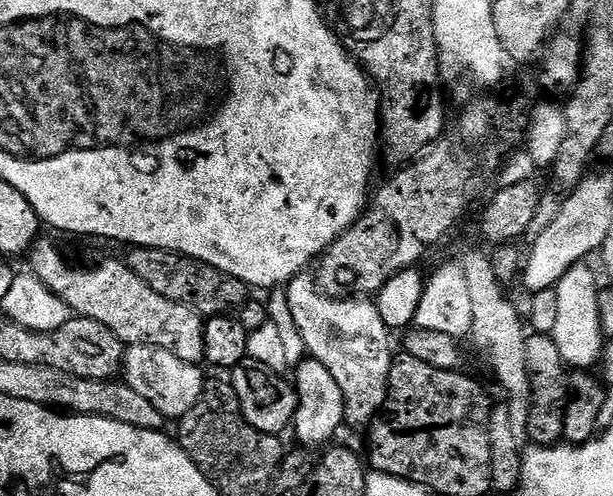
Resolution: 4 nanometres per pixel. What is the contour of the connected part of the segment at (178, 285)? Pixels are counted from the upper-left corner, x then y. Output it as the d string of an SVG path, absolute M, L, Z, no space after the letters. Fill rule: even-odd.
M136 246L126 252L127 267L141 280L145 280L145 284L149 284L157 296L165 296L165 300L187 306L204 319L230 315L248 302L249 287L241 280L213 268L213 264L152 246Z

